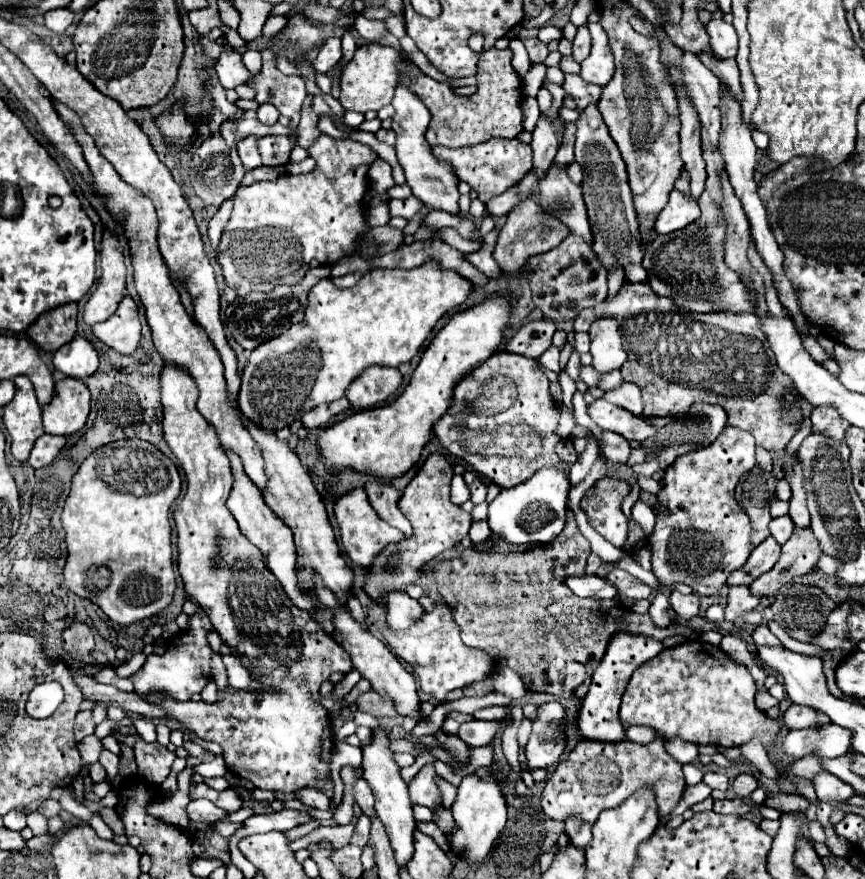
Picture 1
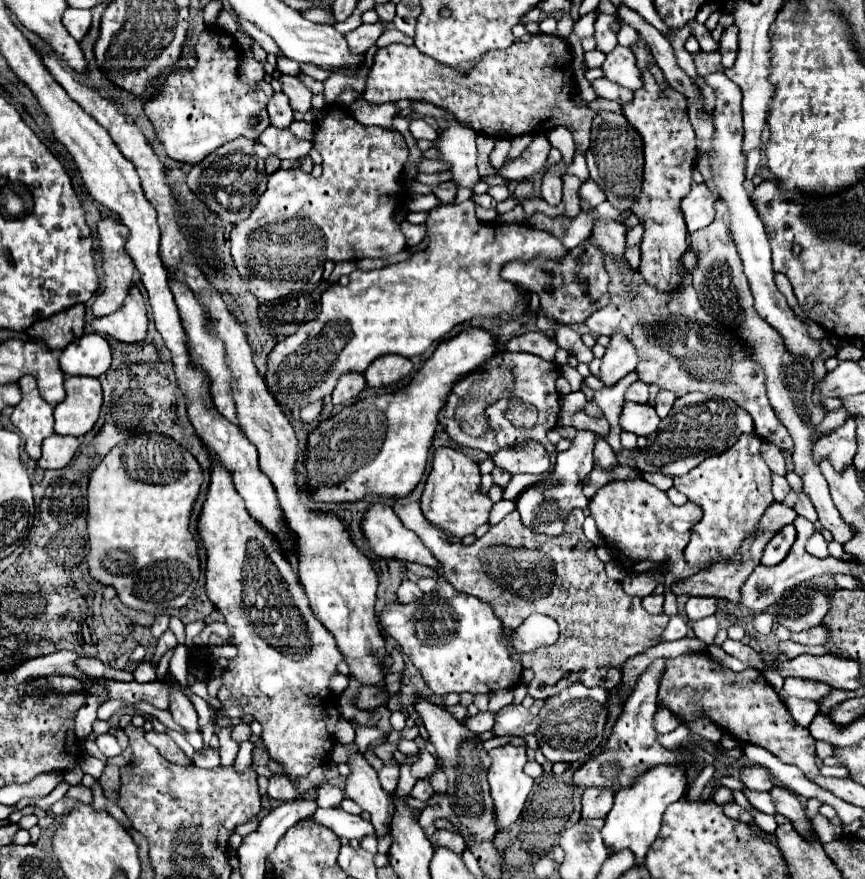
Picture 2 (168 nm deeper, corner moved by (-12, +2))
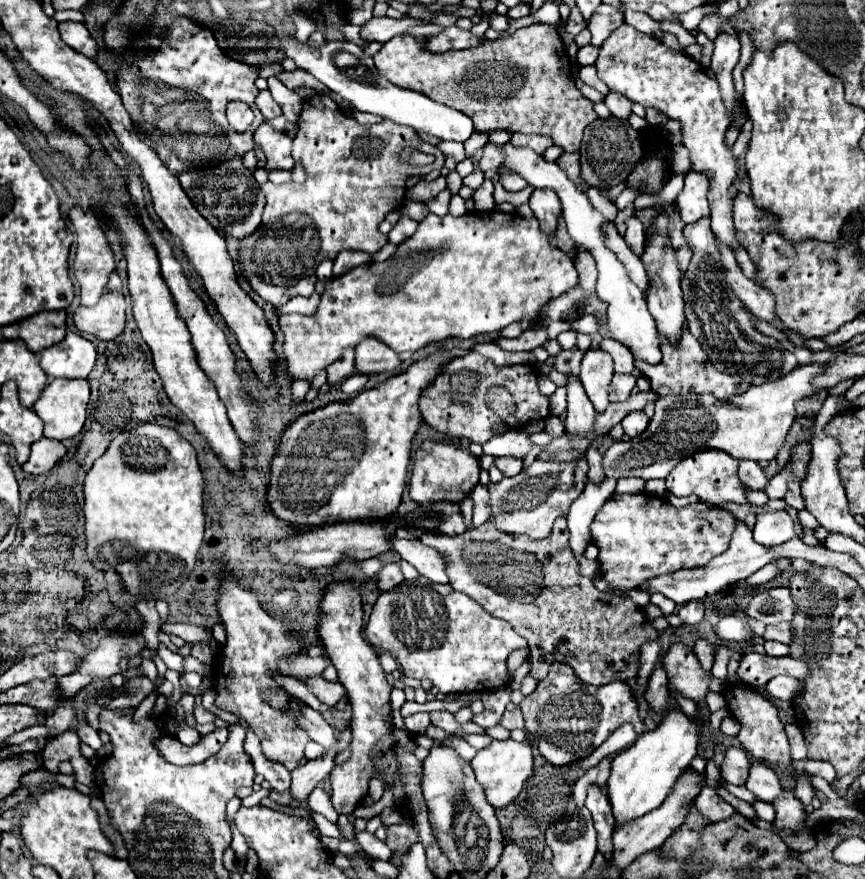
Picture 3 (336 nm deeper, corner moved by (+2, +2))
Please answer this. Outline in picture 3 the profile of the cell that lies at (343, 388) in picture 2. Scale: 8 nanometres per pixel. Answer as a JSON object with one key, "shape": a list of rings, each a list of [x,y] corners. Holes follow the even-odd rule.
{"shape":[[[348,348],[348,352],[344,352],[344,356],[340,356],[340,360],[336,360],[336,364],[328,366],[328,382],[330,384],[338,384],[342,380],[346,380],[348,376],[354,374],[354,348]]]}

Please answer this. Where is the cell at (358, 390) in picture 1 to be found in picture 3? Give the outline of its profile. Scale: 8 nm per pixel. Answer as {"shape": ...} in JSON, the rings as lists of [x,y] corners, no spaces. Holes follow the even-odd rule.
{"shape":[[[368,338],[356,346],[356,372],[360,374],[376,374],[388,372],[402,364],[396,352],[388,348],[384,342]]]}

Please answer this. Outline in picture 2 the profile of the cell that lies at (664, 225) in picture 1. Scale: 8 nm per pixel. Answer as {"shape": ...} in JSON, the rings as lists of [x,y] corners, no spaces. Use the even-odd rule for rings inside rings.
{"shape":[[[694,184],[690,194],[682,200],[682,212],[686,220],[688,234],[706,228],[714,220],[716,196],[706,188],[706,184]]]}

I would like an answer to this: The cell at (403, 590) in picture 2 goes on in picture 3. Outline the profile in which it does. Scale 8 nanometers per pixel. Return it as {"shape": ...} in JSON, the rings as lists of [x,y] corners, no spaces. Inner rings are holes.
{"shape":[[[394,562],[394,564],[386,564],[386,566],[378,572],[378,588],[380,588],[382,592],[398,586],[402,580],[404,580],[404,576],[402,576],[402,572],[400,572],[400,564],[396,564],[396,562]]]}

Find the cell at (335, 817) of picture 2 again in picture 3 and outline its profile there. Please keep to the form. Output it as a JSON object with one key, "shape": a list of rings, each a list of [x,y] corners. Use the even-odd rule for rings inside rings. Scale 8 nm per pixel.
{"shape":[[[364,830],[364,832],[356,834],[356,838],[358,838],[360,846],[362,846],[372,858],[384,860],[384,862],[390,862],[390,860],[392,860],[392,850],[390,850],[384,842],[380,842],[374,834],[370,834],[370,832]]]}

